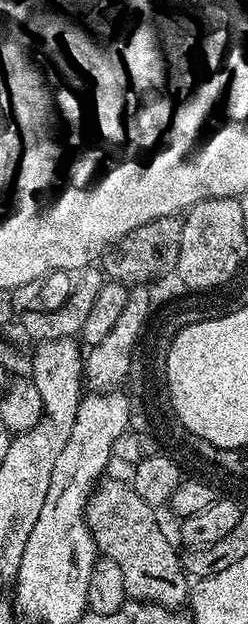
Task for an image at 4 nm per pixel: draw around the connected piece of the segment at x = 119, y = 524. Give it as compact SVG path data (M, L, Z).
M108 481L97 485L84 509L84 519L94 536L97 551L118 564L129 599L153 602L155 606L183 607L190 598L190 578L184 573L181 555L178 550L176 554L156 519L157 511L134 492L131 484L123 486L120 482Z

